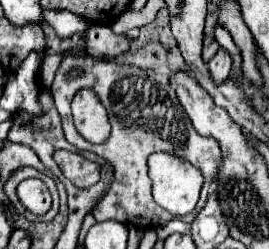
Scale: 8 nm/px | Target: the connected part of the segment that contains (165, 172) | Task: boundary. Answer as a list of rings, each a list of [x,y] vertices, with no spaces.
[[[155,152],[148,158],[148,173],[153,182],[155,202],[173,216],[189,214],[203,186],[203,174],[183,162],[183,158],[167,152]]]

